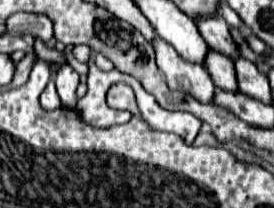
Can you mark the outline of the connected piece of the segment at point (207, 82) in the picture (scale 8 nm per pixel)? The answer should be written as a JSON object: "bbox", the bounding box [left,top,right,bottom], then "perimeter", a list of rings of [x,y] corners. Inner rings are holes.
{"bbox":[151,37,213,103],"perimeter":[[[155,37],[151,41],[155,53],[157,53],[157,67],[167,79],[169,89],[175,91],[187,91],[189,95],[197,97],[197,101],[213,103],[213,81],[209,79],[209,73],[203,65],[185,61],[167,41],[161,37]]]}

